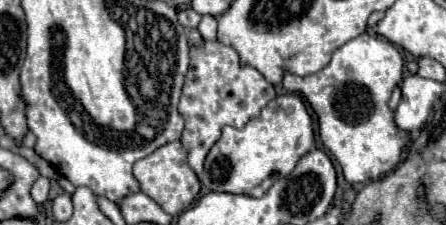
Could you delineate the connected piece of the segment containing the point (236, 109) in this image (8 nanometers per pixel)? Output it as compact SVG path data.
M203 42L199 46L191 46L189 56L191 66L185 76L183 98L179 104L179 112L185 118L181 144L189 152L189 166L200 175L204 170L205 156L221 138L223 126L243 128L253 116L257 116L257 112L261 112L269 100L275 98L275 88L263 78L259 70L253 66L243 66L233 48L219 42Z

